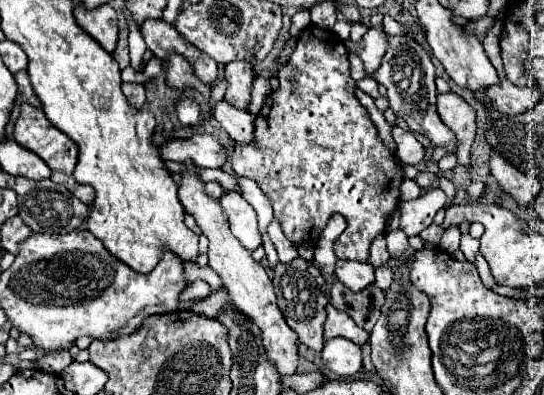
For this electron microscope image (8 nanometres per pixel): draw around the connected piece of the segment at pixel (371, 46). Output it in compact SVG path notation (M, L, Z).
M372 27L364 33L364 37L360 41L344 41L344 45L348 47L348 53L354 53L362 59L364 63L364 73L366 77L372 77L376 67L380 67L380 59L384 57L388 43L386 43L386 33L378 27Z

